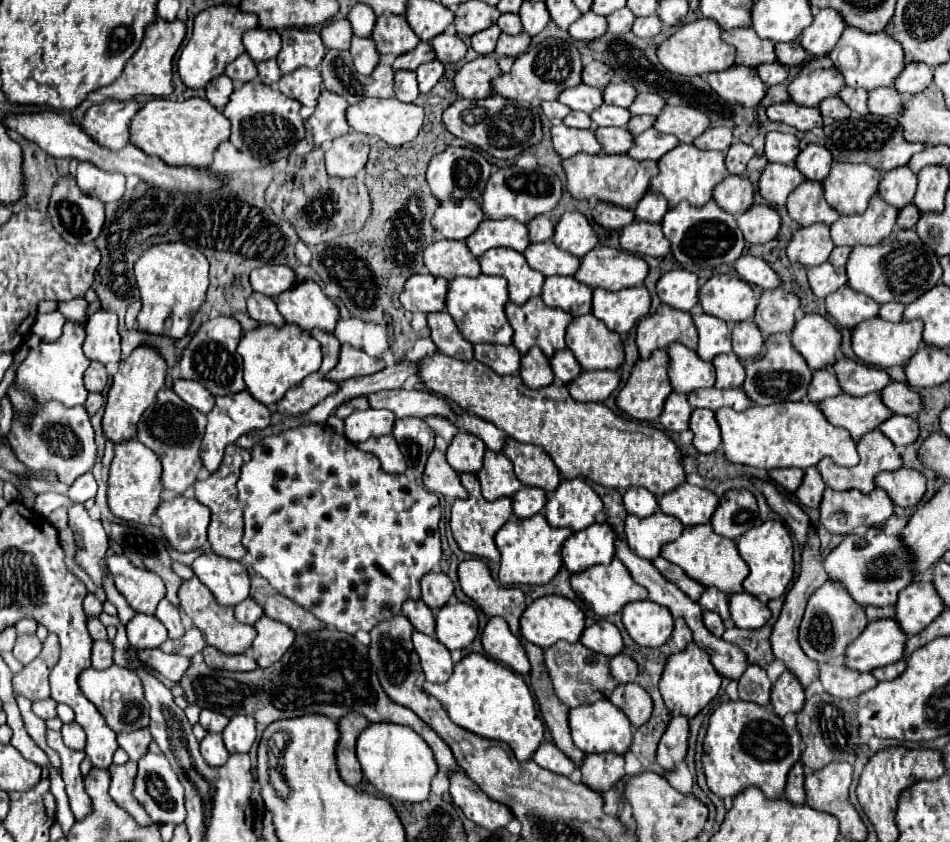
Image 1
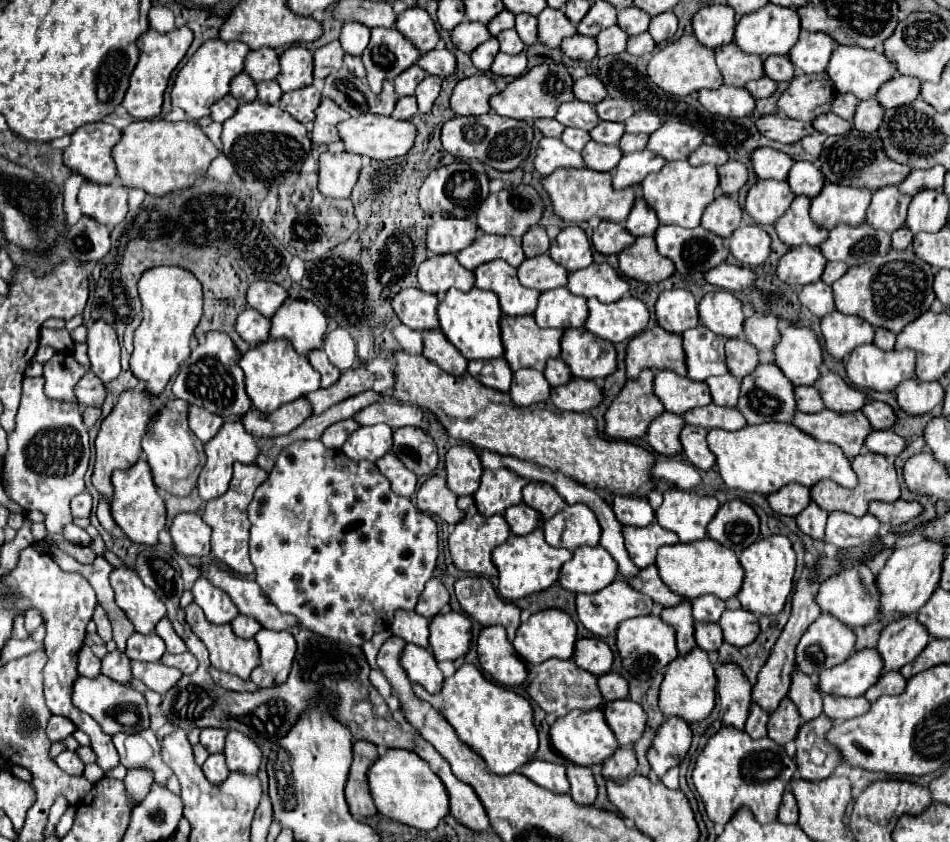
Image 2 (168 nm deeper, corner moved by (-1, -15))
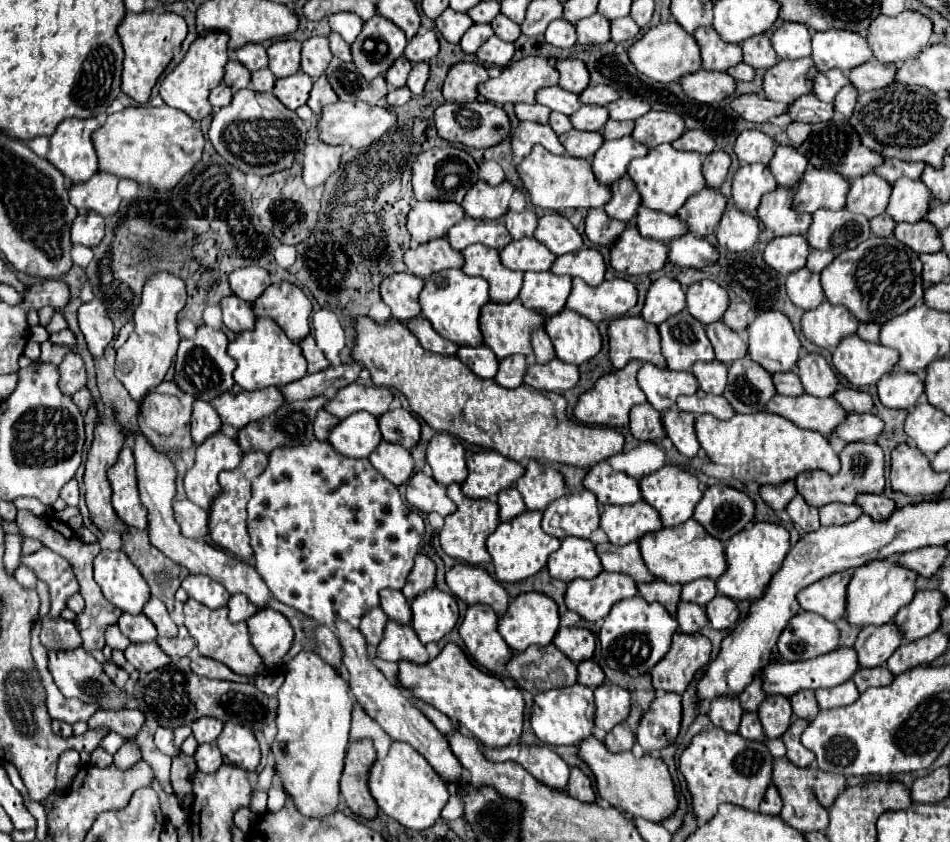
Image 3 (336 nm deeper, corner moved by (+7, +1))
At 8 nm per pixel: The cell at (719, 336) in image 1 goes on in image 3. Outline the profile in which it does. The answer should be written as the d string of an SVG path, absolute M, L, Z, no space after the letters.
M679 312L659 324L659 334L663 356L671 370L691 370L695 362L711 362L715 358L705 326L689 312Z

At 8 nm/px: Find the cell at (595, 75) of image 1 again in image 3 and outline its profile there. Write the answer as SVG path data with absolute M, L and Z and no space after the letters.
M575 58L559 60L555 68L559 70L559 76L561 76L559 78L561 88L581 94L589 86L589 72L581 60L575 60Z

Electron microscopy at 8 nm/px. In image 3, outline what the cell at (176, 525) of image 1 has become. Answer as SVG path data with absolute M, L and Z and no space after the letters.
M191 500L173 502L175 520L181 526L181 534L187 538L203 538L207 534L207 512Z

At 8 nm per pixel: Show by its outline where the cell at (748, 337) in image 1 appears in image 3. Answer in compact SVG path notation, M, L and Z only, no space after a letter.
M713 322L707 326L707 336L715 348L715 356L719 362L731 364L737 358L747 356L747 342L733 332L723 322Z

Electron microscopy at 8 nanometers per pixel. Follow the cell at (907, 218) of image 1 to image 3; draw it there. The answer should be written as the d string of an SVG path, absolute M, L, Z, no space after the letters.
M879 214L871 220L871 234L875 236L891 236L895 228L895 222L891 220L889 214Z

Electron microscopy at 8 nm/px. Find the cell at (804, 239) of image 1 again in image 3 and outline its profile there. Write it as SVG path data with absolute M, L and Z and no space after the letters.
M777 236L767 244L763 252L765 262L781 274L791 274L803 268L807 256L809 242L805 240L805 236Z

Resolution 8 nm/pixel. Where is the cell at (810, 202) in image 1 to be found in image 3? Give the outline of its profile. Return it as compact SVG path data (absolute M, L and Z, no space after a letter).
M777 188L761 198L759 220L775 232L775 236L805 234L811 224L811 214L793 208L793 188Z

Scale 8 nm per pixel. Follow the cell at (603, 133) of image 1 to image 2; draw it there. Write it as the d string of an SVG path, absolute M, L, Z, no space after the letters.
M589 142L581 150L581 156L583 156L587 168L597 170L597 172L611 172L623 154L617 146L603 146L597 142Z

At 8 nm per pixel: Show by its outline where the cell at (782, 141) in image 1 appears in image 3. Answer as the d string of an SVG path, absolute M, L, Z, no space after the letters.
M745 130L735 140L735 154L739 162L763 162L769 164L775 154L775 140L761 130Z

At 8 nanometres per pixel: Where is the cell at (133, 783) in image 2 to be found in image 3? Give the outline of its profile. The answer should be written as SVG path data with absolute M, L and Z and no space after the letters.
M129 740L129 742L125 742L119 750L117 750L117 754L115 754L115 766L119 768L119 770L129 770L129 768L133 768L137 762L141 762L143 758L141 758L141 748L139 748L139 744L135 742L135 740Z

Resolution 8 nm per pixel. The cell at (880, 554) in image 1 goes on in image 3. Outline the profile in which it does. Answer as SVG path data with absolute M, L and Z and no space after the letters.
M835 572L817 584L803 588L797 594L797 600L803 610L821 614L823 618L835 622L845 616L845 588L851 580L851 572Z

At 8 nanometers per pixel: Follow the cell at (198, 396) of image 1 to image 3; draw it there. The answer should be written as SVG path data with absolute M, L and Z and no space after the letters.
M195 400L193 416L191 416L191 436L195 444L201 444L207 436L215 434L221 428L221 418L217 410L203 400Z

